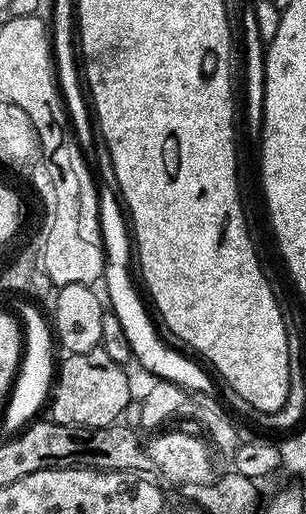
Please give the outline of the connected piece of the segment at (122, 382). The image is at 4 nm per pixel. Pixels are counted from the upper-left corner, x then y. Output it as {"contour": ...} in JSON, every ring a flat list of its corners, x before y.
{"contour":[[101,347,91,349,88,353,68,353,65,358,64,362,62,362,62,360,59,362,58,372,55,374,54,378,54,392,50,397,50,408,52,407,52,413,50,413,51,420,62,423,63,425,77,425,78,427,86,427,87,429,97,429,98,427,117,424,117,422,123,418,120,416,123,415,124,408,127,407,128,400,132,397,132,389,128,386,128,377,124,374,124,371,126,371,125,366,115,362,114,359,110,359,106,351]]}

